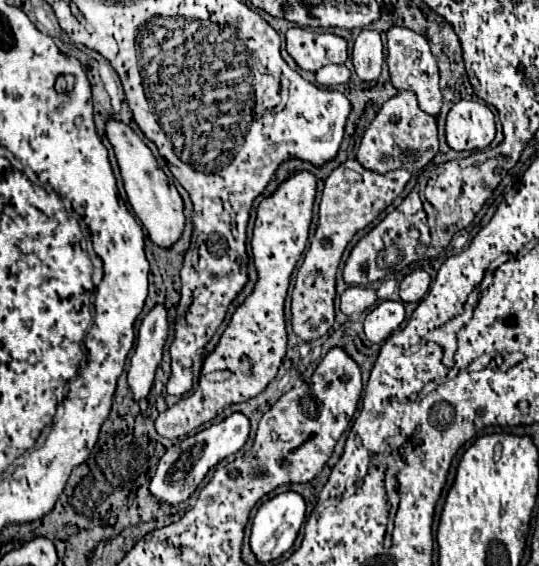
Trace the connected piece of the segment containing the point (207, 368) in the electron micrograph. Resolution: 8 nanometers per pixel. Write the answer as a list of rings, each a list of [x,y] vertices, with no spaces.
[[[297,170],[293,176],[283,180],[271,196],[267,196],[259,204],[251,238],[253,264],[257,270],[255,288],[235,308],[225,332],[219,338],[219,344],[203,360],[199,382],[193,396],[189,394],[189,398],[181,398],[157,416],[157,434],[165,438],[181,438],[191,430],[199,428],[201,424],[213,420],[227,404],[245,402],[257,396],[275,378],[287,348],[283,304],[291,272],[307,244],[315,202],[315,186],[315,174],[311,174],[309,170]]]

